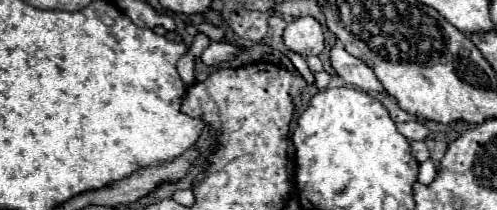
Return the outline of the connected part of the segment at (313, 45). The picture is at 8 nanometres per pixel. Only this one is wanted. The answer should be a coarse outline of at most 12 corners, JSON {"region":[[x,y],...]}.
{"region":[[312,17],[288,23],[282,39],[302,57],[324,49],[322,25]]}

